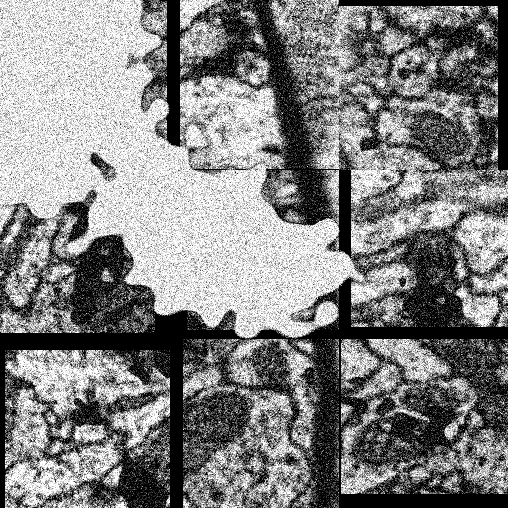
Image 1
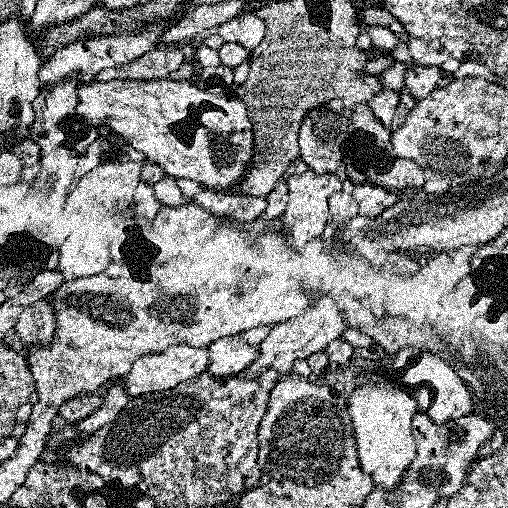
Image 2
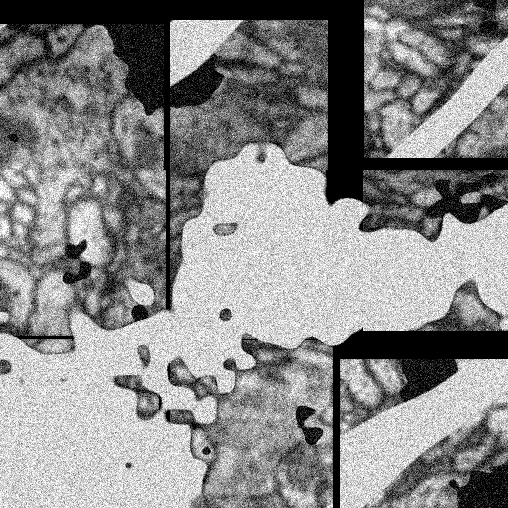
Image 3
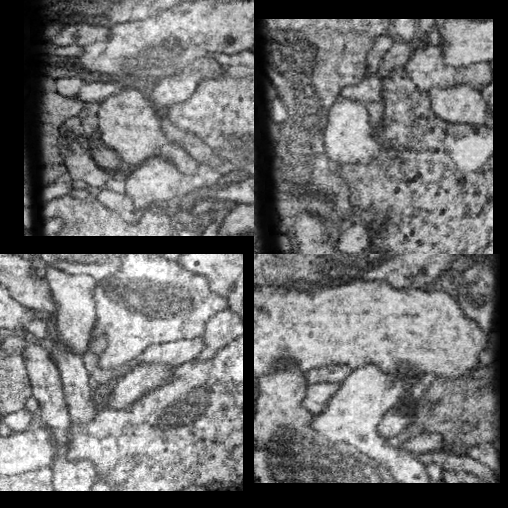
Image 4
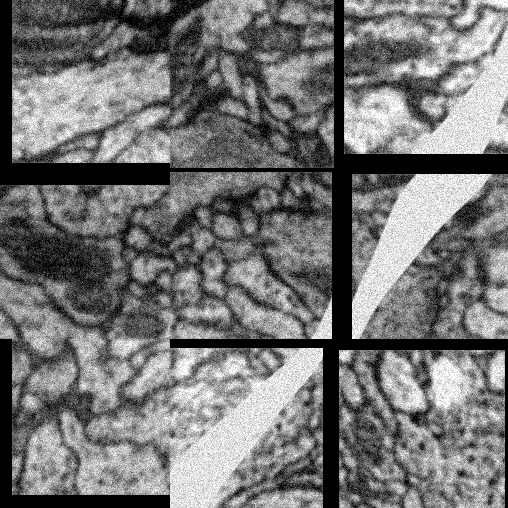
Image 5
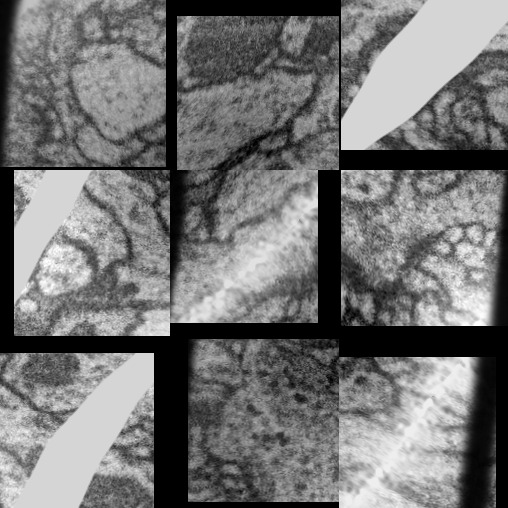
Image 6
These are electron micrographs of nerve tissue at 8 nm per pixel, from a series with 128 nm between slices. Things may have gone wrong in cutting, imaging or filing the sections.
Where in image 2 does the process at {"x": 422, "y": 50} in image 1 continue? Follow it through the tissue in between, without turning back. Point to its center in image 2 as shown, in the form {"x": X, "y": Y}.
{"x": 421, "y": 81}

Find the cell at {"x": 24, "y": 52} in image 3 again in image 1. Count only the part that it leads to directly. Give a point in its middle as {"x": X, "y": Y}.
{"x": 135, "y": 424}

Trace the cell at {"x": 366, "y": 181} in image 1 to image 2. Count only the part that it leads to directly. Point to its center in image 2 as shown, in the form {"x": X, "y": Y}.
{"x": 371, "y": 200}

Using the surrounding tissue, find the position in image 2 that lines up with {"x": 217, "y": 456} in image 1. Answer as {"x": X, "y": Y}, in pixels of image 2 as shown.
{"x": 175, "y": 443}

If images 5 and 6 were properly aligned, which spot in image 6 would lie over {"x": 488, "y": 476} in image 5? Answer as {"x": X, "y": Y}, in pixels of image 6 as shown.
{"x": 328, "y": 438}

